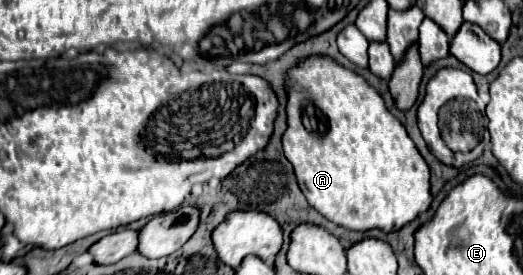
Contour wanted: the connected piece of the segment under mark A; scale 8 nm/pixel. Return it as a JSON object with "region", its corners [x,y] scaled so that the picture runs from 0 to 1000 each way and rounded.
{"region":[[[608,204],[608,211],[589,211],[581,218],[577,233],[570,233],[566,247],[558,247],[551,262],[551,298],[547,298],[547,320],[551,320],[551,465],[539,495],[539,531],[543,531],[543,567],[554,582],[554,596],[562,604],[562,633],[570,647],[570,669],[589,727],[589,742],[608,764],[620,793],[627,793],[631,807],[654,822],[654,829],[665,829],[665,836],[677,836],[677,844],[704,844],[704,836],[730,836],[730,844],[750,844],[750,836],[765,836],[772,829],[776,815],[792,807],[803,778],[818,771],[822,742],[826,742],[826,705],[822,705],[822,611],[818,596],[811,589],[811,575],[803,567],[799,538],[792,531],[792,516],[784,509],[784,495],[776,487],[776,465],[738,400],[734,385],[734,364],[727,356],[727,342],[685,269],[654,247],[650,233],[642,233],[635,211],[620,211],[620,204]]]}

